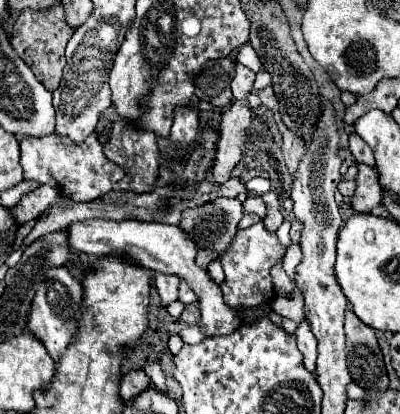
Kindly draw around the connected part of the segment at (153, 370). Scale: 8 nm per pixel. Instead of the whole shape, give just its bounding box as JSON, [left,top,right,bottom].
[145,362,167,394]

